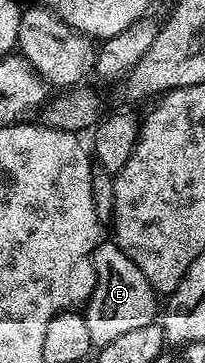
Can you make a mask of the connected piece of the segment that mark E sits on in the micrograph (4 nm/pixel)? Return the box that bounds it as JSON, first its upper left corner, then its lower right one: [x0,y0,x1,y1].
[83,240,159,339]

